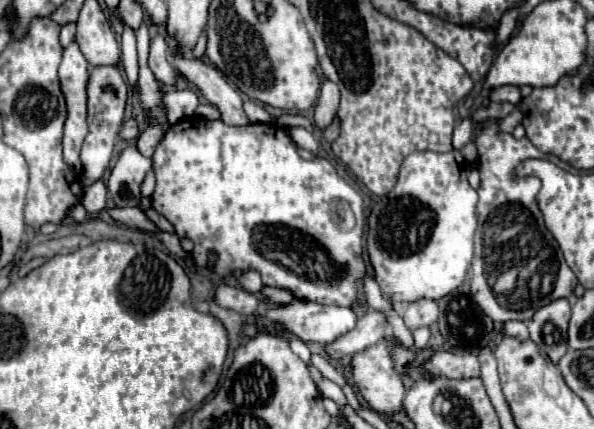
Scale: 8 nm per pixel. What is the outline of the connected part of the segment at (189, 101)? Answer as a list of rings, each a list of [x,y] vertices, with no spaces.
[[[175,90],[175,92],[167,92],[163,102],[169,110],[169,122],[175,124],[175,122],[195,114],[199,98],[197,98],[196,92],[192,90]]]

